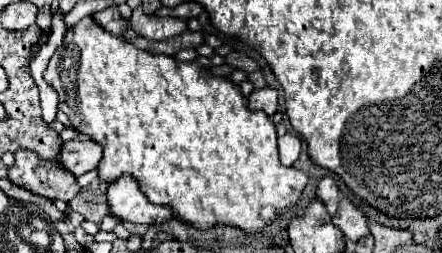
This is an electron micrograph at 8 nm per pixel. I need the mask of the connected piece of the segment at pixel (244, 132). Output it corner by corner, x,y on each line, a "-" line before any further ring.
89,17
81,19
77,25
73,25
71,29
67,29
65,39
61,43
61,47
57,47
55,55
51,57
43,79
59,93
59,109
69,117
71,127
75,131
79,131
81,135
87,135
91,141
99,143
103,147
103,159
97,167
99,171
99,181
105,183
113,183
117,181
121,175
131,175
143,195
155,203
155,205
167,205
173,211
173,217
199,229
199,231
207,231
215,225
229,225
229,227
237,227
245,233
257,233
263,231
267,227
267,221
261,217
261,209
271,205
275,209
273,221
277,221
283,213
287,213
289,209
293,209
297,205
297,201
303,195
303,189
307,187
309,177
299,171
299,169
289,169
285,165
279,163
279,155
277,155
277,133
275,133
275,125
271,123
271,119
261,113
261,111
249,111
247,109
247,99
241,95
239,87
225,81
225,79
215,79
211,75
207,75
205,71
201,71
195,63
179,63
173,57
167,55
151,55
143,49
137,49
135,45
123,41
121,37
113,37
109,33
101,33
101,29
97,29
97,25
93,25
93,21
89,21

